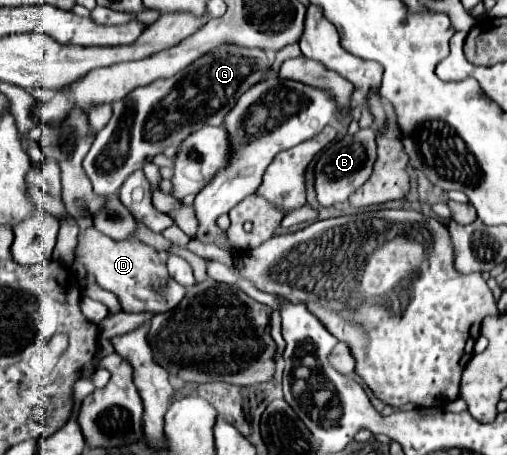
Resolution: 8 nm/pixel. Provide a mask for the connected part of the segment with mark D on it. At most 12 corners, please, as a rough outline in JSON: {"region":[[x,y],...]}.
{"region":[[92,227],[76,255],[126,313],[166,313],[186,295],[160,253]]}

